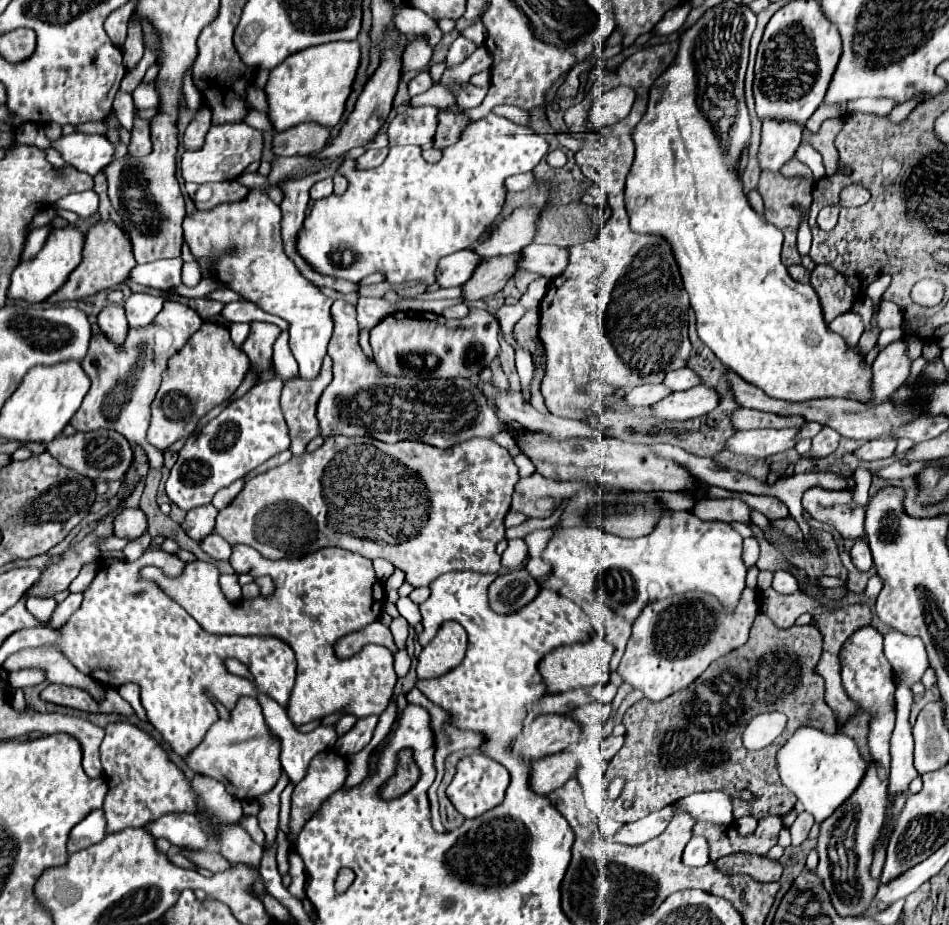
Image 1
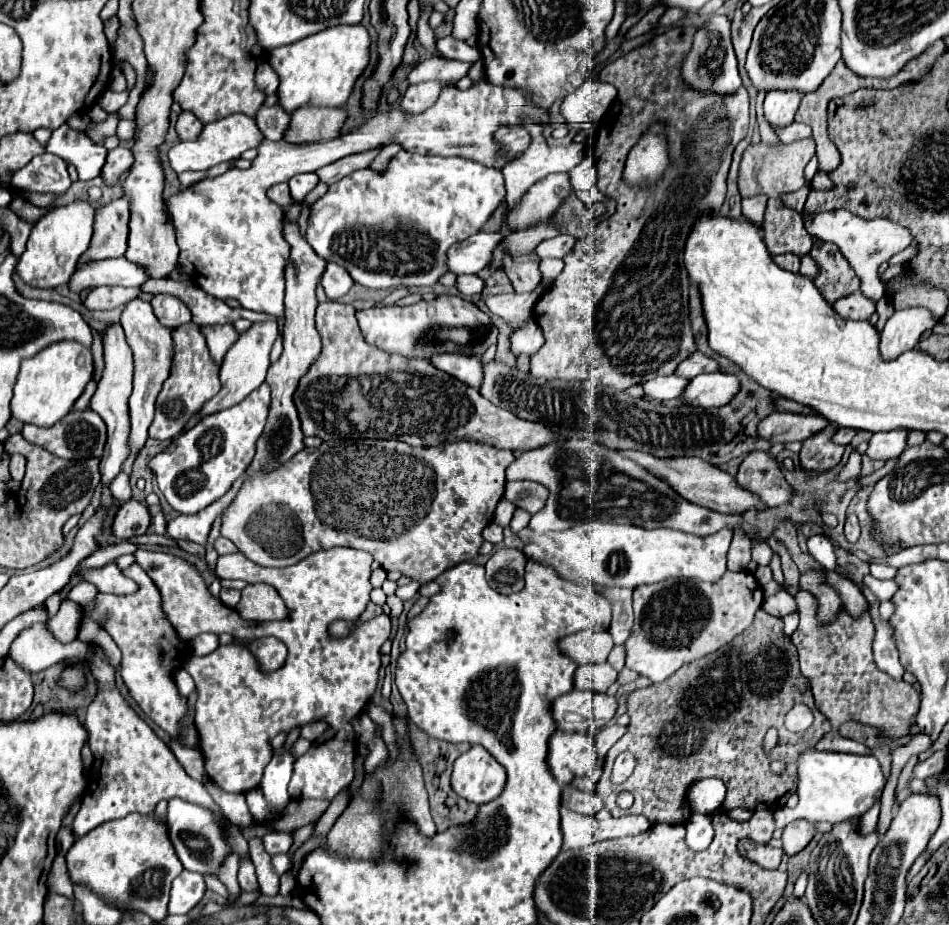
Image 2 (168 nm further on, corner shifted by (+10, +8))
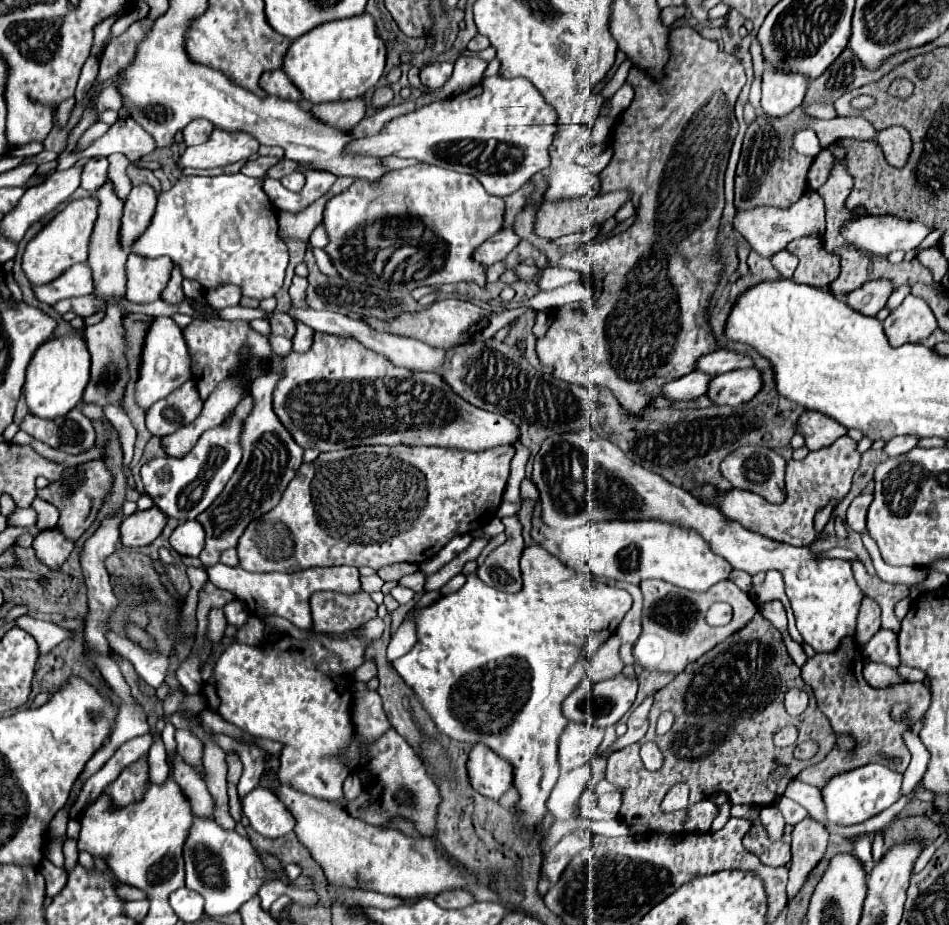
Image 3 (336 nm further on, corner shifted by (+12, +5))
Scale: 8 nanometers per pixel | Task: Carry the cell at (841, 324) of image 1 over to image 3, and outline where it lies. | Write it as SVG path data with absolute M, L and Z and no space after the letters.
M885 279L867 281L861 289L855 289L851 295L847 295L847 305L863 315L875 317L879 309L885 307L887 297L893 293L893 287Z

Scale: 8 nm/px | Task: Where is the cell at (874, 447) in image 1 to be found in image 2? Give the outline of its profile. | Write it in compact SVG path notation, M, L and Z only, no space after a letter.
M893 430L885 434L873 434L869 440L867 454L873 460L889 460L897 458L907 448L907 432L905 430Z

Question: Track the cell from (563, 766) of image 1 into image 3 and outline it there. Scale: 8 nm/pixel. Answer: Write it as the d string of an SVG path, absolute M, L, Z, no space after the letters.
M569 723L559 737L559 765L561 771L571 771L597 755L603 729L589 727L583 723Z

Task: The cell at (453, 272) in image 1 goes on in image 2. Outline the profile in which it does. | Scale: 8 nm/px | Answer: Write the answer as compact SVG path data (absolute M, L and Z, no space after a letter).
M479 232L473 238L467 238L463 244L457 244L449 252L449 270L455 274L477 274L489 266L493 250L501 244L501 232Z

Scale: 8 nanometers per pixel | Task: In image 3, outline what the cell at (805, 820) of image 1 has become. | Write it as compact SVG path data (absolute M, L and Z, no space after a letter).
M805 817L801 823L795 825L791 833L791 865L789 865L789 883L787 883L787 895L789 899L797 895L801 885L805 883L811 869L819 863L819 859L825 853L827 847L827 829L811 819Z

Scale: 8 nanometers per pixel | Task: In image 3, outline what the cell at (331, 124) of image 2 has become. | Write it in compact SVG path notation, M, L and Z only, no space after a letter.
M361 97L351 101L321 103L313 105L311 113L315 113L319 121L327 121L327 125L335 125L335 129L353 129L365 115L365 103Z

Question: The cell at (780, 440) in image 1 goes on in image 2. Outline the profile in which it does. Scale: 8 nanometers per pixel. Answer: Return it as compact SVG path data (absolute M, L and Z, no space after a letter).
M775 412L765 418L759 426L759 436L771 444L803 442L813 434L827 428L831 422L817 414L793 414L793 412Z

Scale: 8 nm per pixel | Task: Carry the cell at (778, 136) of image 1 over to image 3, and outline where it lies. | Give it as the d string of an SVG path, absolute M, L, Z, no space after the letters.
M771 67L763 73L763 97L761 107L767 115L783 117L801 105L807 89L803 75L783 75Z

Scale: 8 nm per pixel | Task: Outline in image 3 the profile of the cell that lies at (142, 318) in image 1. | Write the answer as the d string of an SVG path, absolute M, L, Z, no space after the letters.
M155 317L143 339L139 377L135 381L135 403L143 411L149 411L153 403L165 399L173 389L183 385L189 377L191 377L191 361L187 355L187 345L181 329L169 317Z

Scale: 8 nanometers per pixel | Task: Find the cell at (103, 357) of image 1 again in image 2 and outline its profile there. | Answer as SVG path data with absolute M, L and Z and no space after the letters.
M157 294L153 296L151 300L151 306L155 310L155 316L159 318L159 322L163 326L169 326L169 328L177 328L185 322L191 322L191 312L189 308L179 302L177 298L173 296L167 296L167 294Z

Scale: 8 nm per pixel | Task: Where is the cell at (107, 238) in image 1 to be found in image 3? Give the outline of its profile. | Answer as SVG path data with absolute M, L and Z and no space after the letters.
M139 185L131 189L129 197L123 203L123 229L119 229L119 233L123 233L125 251L131 249L131 241L135 241L135 237L141 237L143 229L147 229L147 225L151 223L151 217L155 213L155 203L157 195L153 187Z

